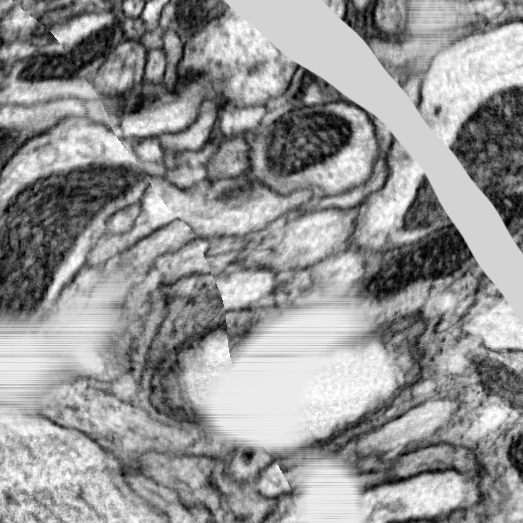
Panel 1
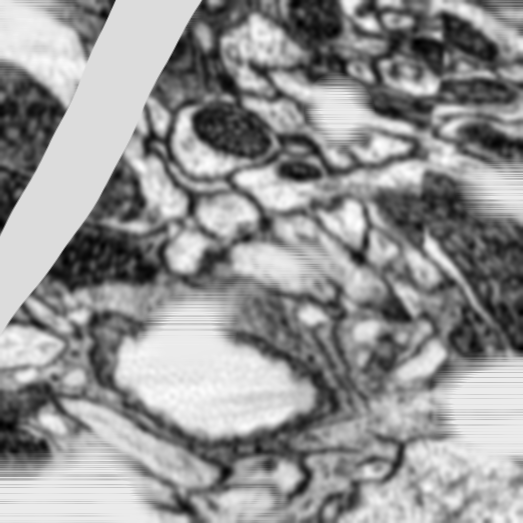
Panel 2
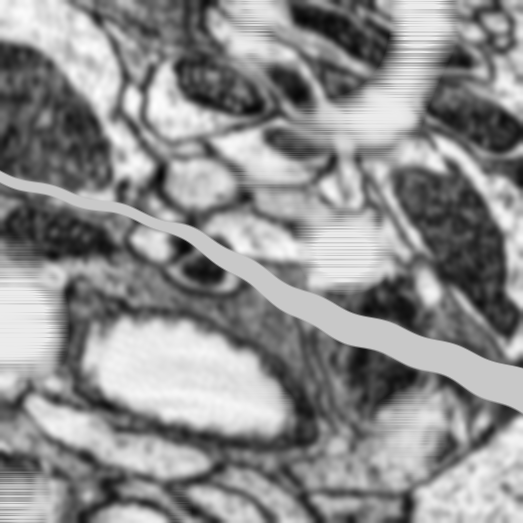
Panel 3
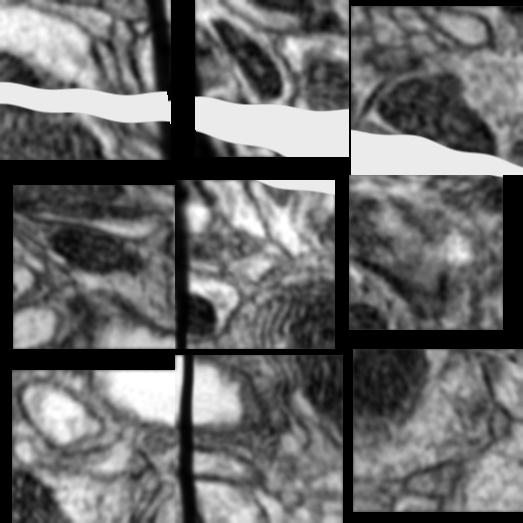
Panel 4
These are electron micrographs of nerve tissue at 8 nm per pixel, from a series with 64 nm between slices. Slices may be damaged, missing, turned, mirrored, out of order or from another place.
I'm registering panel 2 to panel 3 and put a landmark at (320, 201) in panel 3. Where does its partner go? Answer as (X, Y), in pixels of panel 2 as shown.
(312, 223)

